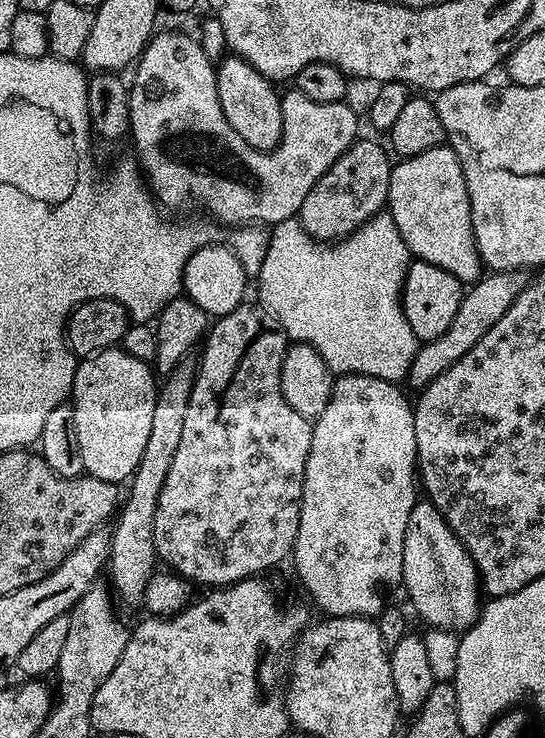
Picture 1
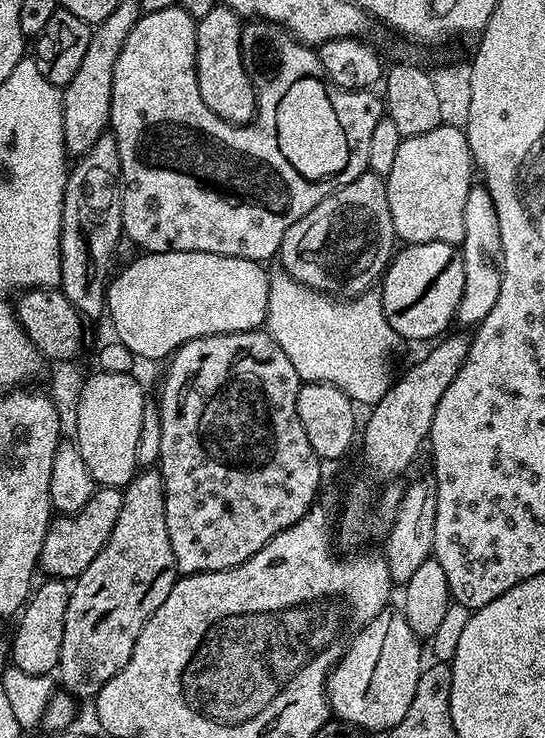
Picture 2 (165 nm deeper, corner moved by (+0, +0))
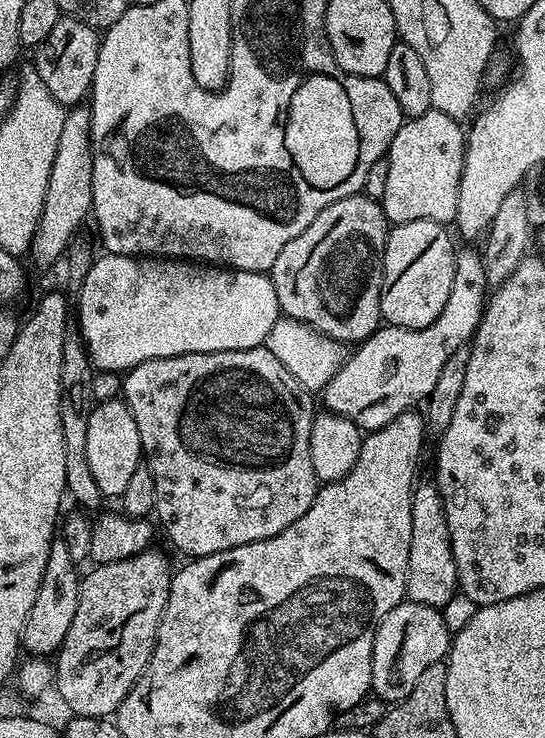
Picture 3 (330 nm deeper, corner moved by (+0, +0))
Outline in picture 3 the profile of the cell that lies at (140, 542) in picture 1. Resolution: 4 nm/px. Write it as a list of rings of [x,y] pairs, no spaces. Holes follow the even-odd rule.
[[[149,550],[147,552],[139,552],[138,554],[134,554],[130,558],[122,558],[122,562],[110,562],[109,564],[97,564],[91,570],[93,572],[84,572],[81,582],[80,582],[80,593],[78,594],[78,610],[74,610],[74,622],[70,622],[70,630],[66,634],[66,638],[64,639],[64,646],[60,649],[59,652],[55,653],[54,656],[54,685],[61,692],[63,698],[65,698],[67,705],[70,706],[70,710],[73,714],[78,716],[99,716],[99,717],[111,717],[117,710],[118,706],[122,702],[122,698],[126,698],[126,694],[130,694],[130,690],[134,685],[136,685],[136,679],[139,678],[140,675],[144,673],[144,668],[150,662],[150,658],[152,657],[152,651],[154,650],[154,646],[156,645],[156,631],[158,630],[158,626],[160,625],[160,616],[164,612],[164,607],[166,606],[166,602],[168,601],[168,591],[170,590],[170,586],[172,585],[172,573],[174,571],[173,565],[168,565],[168,560],[163,556],[162,553],[156,552],[157,550]]]

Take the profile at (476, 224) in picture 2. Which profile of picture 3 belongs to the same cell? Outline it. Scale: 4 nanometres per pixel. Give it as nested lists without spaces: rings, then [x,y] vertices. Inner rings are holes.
[[[456,253],[454,282],[450,282],[450,298],[442,306],[442,314],[425,328],[394,328],[381,326],[370,338],[361,340],[356,352],[345,359],[334,378],[322,389],[323,407],[344,416],[360,427],[361,433],[376,432],[386,422],[394,422],[398,414],[413,411],[416,403],[427,401],[442,366],[460,347],[476,335],[480,318],[484,315],[486,283],[481,253]]]

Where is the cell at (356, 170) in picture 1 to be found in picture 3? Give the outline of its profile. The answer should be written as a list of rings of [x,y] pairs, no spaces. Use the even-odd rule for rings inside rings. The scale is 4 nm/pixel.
[[[357,194],[347,196],[322,210],[298,238],[290,238],[282,246],[282,254],[274,258],[270,273],[272,285],[278,294],[280,311],[285,317],[307,324],[315,332],[321,332],[330,340],[338,340],[341,345],[359,345],[361,340],[370,338],[381,327],[380,291],[384,281],[384,247],[388,241],[390,225],[384,217],[379,200]]]

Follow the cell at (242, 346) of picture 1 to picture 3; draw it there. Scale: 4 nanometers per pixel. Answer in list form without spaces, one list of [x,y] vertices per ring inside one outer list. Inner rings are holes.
[[[261,346],[261,347],[259,347],[259,348],[247,348],[247,349],[246,349],[246,350],[230,350],[230,351],[229,351],[229,352],[195,352],[195,353],[194,353],[194,354],[182,354],[182,355],[181,355],[181,356],[171,356],[171,357],[170,357],[170,358],[154,358],[154,359],[153,359],[153,360],[147,360],[147,361],[146,361],[146,362],[142,362],[142,363],[141,363],[141,364],[135,364],[135,366],[133,366],[133,368],[129,368],[129,369],[128,369],[128,371],[127,371],[127,372],[125,372],[125,373],[123,373],[123,376],[122,376],[122,399],[123,399],[123,401],[124,401],[124,403],[125,403],[125,404],[127,404],[127,406],[128,406],[128,409],[129,409],[129,410],[130,410],[130,414],[134,414],[134,422],[135,422],[135,424],[137,424],[137,426],[138,426],[138,438],[139,438],[139,439],[140,439],[140,450],[141,450],[141,453],[142,453],[142,456],[143,456],[143,459],[144,459],[144,460],[145,460],[145,461],[146,461],[146,465],[147,465],[147,468],[148,468],[148,470],[149,470],[149,472],[150,472],[150,474],[151,474],[151,475],[152,475],[152,476],[153,476],[153,480],[154,480],[154,490],[155,490],[155,491],[156,491],[156,505],[155,505],[155,509],[154,509],[154,516],[155,516],[155,519],[156,519],[156,520],[157,520],[157,521],[158,521],[158,524],[159,524],[159,520],[158,520],[158,519],[160,519],[160,524],[161,524],[161,525],[160,525],[160,524],[159,524],[159,527],[160,527],[160,528],[161,528],[161,529],[162,529],[162,532],[163,532],[163,528],[162,528],[162,527],[164,527],[164,532],[165,532],[165,534],[166,534],[166,535],[168,535],[168,540],[169,540],[169,542],[170,542],[170,543],[172,543],[172,544],[173,544],[173,546],[174,546],[174,547],[176,547],[176,548],[177,548],[177,550],[178,550],[178,551],[180,551],[180,552],[185,552],[185,554],[186,554],[186,555],[185,555],[185,557],[188,557],[188,558],[195,558],[195,557],[198,557],[198,556],[209,556],[209,555],[210,555],[210,554],[214,554],[214,553],[215,553],[215,552],[221,552],[221,551],[222,551],[222,550],[230,550],[230,549],[231,549],[231,548],[233,548],[233,547],[234,547],[234,546],[246,546],[246,545],[247,545],[247,544],[249,544],[249,543],[250,543],[250,542],[258,542],[258,541],[259,541],[259,540],[265,540],[265,539],[266,539],[266,538],[270,538],[270,537],[271,537],[271,536],[273,536],[273,535],[274,535],[274,534],[278,534],[278,533],[279,533],[279,532],[281,532],[281,531],[282,531],[282,530],[286,530],[286,526],[290,526],[290,522],[294,522],[294,521],[295,521],[295,520],[297,520],[297,519],[298,519],[298,518],[302,518],[302,514],[306,514],[306,510],[310,510],[310,506],[311,506],[311,505],[312,505],[312,503],[313,503],[313,502],[314,502],[314,498],[315,498],[315,497],[316,497],[316,494],[317,494],[317,491],[318,491],[318,481],[317,481],[317,479],[316,479],[316,475],[315,475],[315,474],[314,474],[314,465],[313,465],[313,464],[312,464],[312,463],[310,463],[310,430],[311,430],[311,429],[312,429],[312,418],[313,418],[313,415],[314,415],[314,409],[312,409],[312,400],[314,400],[314,396],[313,396],[313,393],[311,393],[311,392],[309,392],[309,391],[308,391],[308,389],[307,389],[307,388],[304,388],[304,387],[303,387],[303,386],[301,386],[301,384],[299,384],[299,383],[298,383],[298,382],[297,382],[297,381],[296,381],[296,379],[295,379],[295,378],[294,378],[294,374],[290,374],[290,370],[286,370],[286,366],[282,366],[282,362],[280,362],[280,361],[279,361],[279,360],[278,360],[278,359],[276,359],[276,358],[274,358],[274,354],[272,354],[272,353],[271,353],[271,352],[270,352],[270,350],[268,350],[268,349],[267,349],[267,348],[266,348],[266,347],[265,347],[265,346]]]

